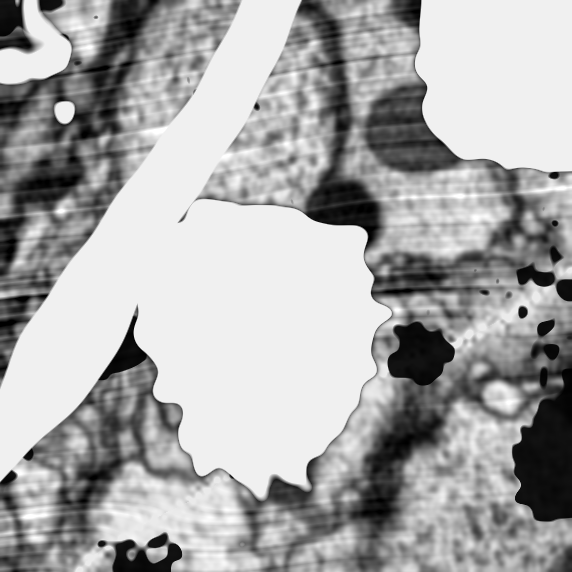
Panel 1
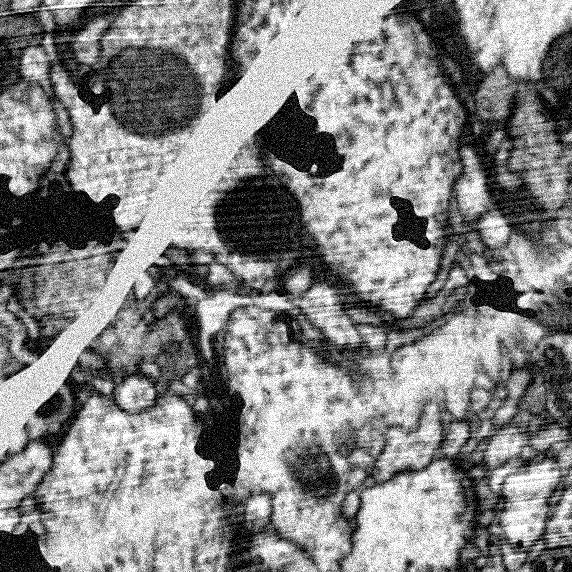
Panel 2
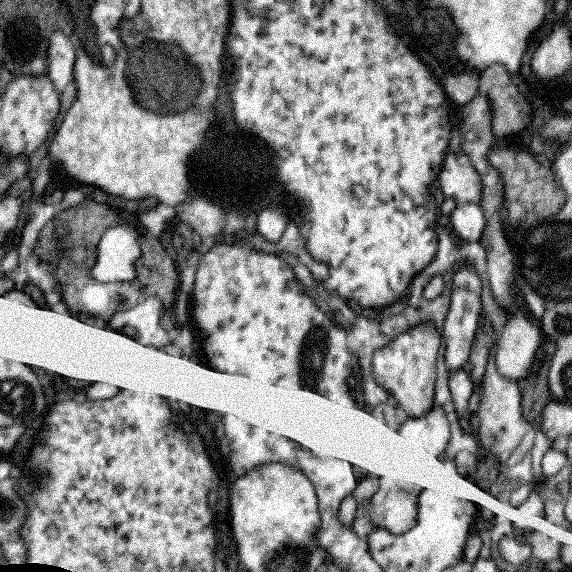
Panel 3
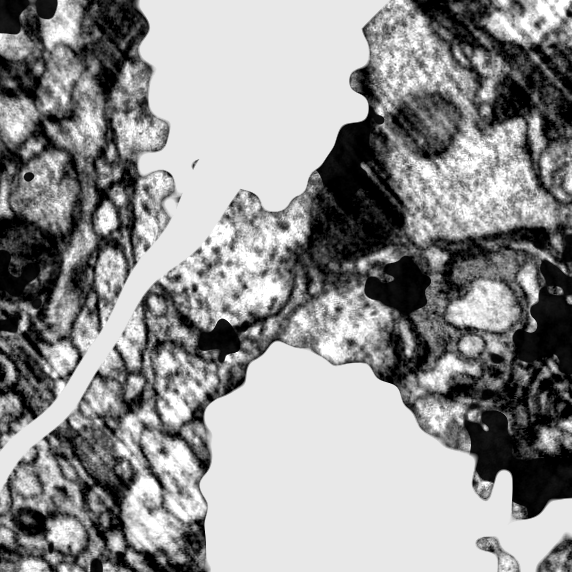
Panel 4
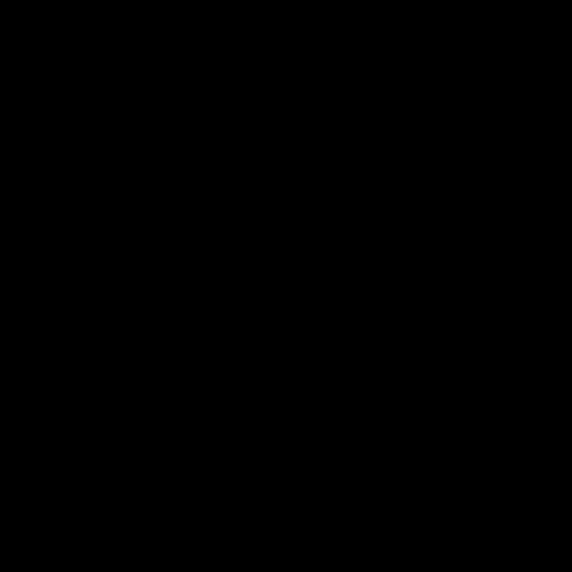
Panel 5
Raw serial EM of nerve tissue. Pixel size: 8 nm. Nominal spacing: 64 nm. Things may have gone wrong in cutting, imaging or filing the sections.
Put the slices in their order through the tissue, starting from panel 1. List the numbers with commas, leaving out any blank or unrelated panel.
1, 2, 3, 4

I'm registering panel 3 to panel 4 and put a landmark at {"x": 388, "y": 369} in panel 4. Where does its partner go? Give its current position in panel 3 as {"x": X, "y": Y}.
{"x": 199, "y": 327}

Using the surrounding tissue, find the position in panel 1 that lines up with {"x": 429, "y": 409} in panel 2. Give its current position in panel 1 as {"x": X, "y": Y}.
{"x": 154, "y": 409}

